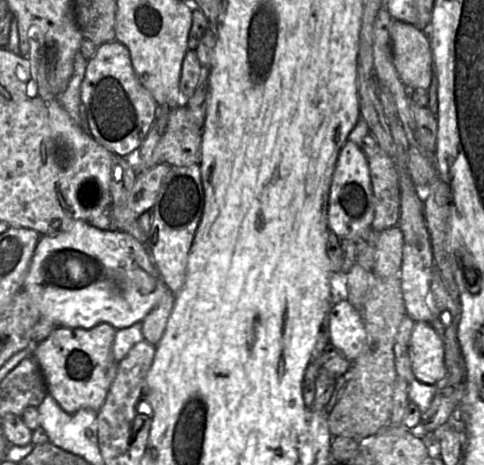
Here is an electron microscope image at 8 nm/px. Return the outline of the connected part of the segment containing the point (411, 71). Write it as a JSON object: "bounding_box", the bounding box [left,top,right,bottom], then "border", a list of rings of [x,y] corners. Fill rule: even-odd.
{"bounding_box":[389,19,433,90],"border":[[[392,19],[389,24],[393,61],[402,83],[410,90],[428,89],[433,56],[427,34],[418,26]]]}

